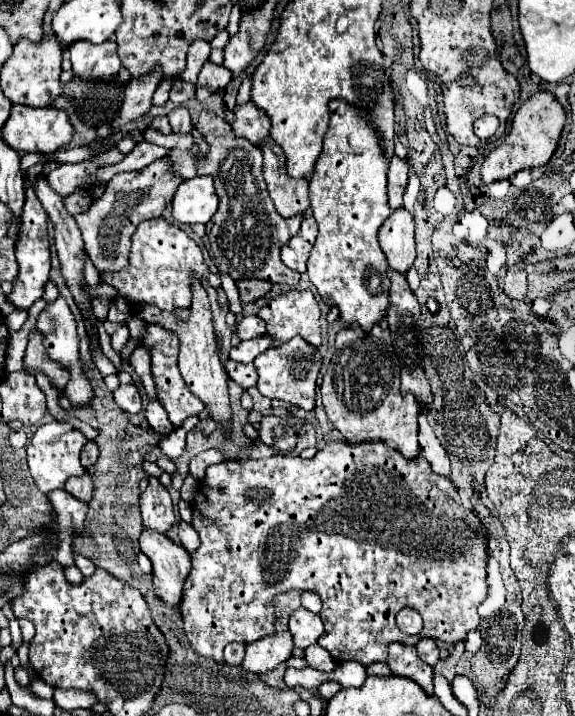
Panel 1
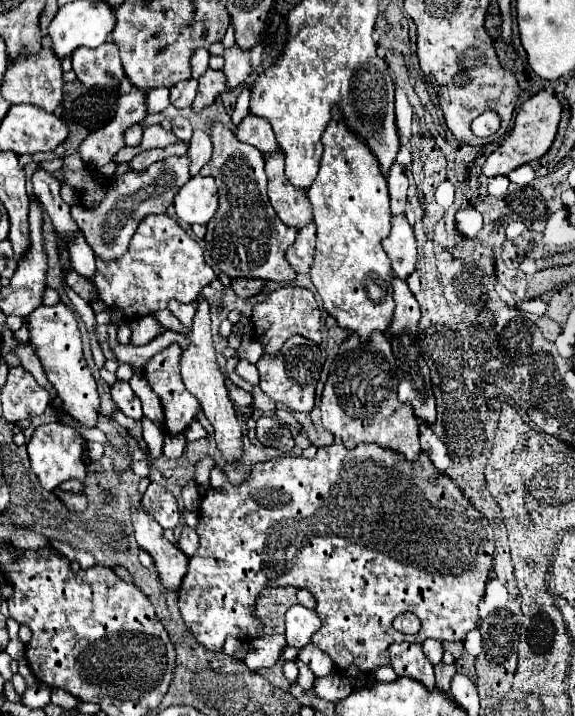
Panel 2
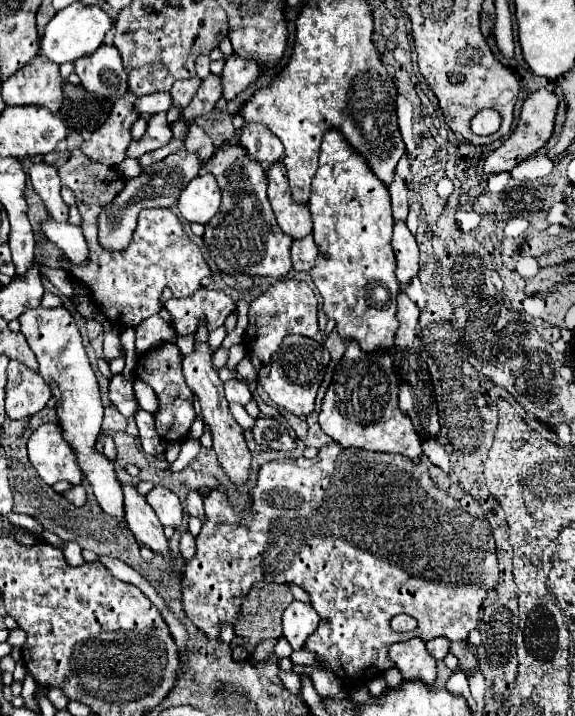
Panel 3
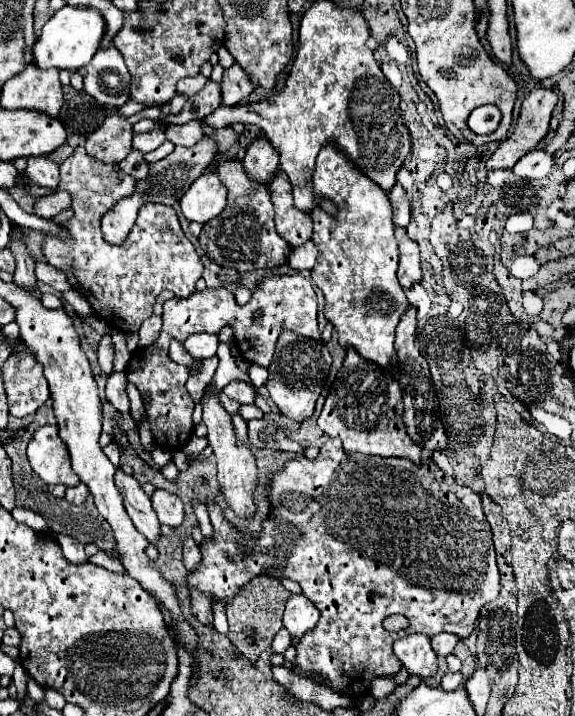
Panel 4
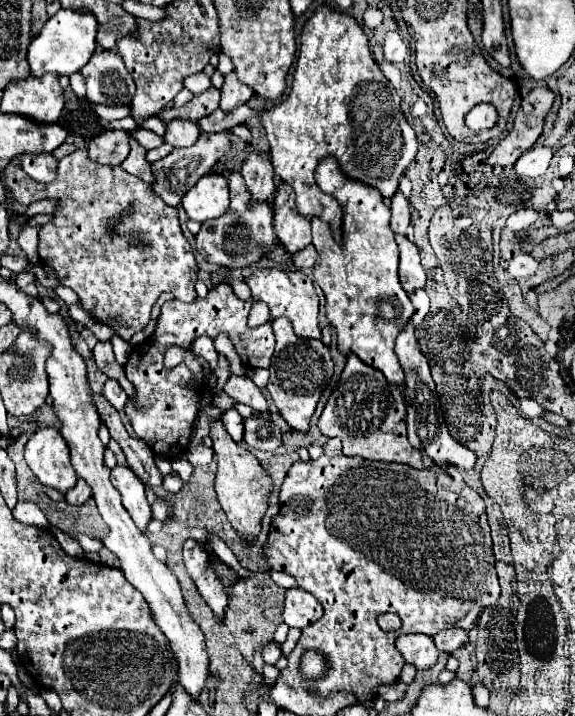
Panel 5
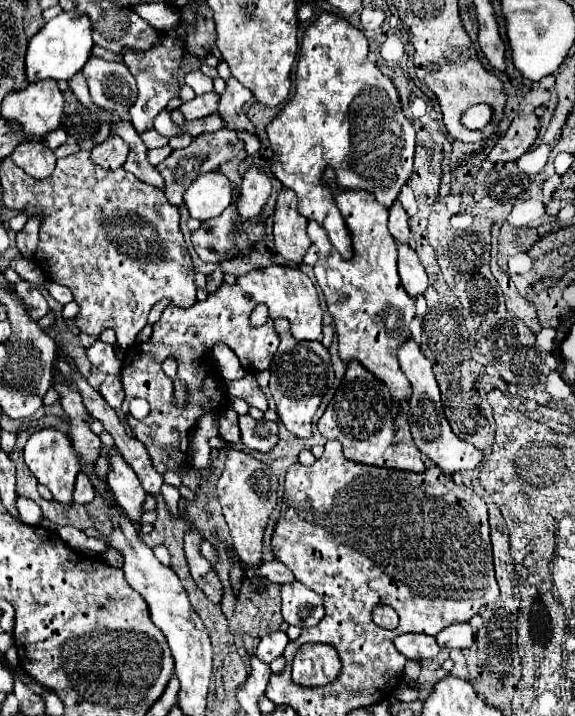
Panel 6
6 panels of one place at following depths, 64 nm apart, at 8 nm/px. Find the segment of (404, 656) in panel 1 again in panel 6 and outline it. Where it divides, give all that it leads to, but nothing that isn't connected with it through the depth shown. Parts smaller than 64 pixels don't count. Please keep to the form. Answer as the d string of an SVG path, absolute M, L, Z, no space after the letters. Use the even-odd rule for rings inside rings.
M400 634L394 638L394 646L408 660L418 660L418 662L434 658L440 650L440 646L436 644L436 638L426 634Z

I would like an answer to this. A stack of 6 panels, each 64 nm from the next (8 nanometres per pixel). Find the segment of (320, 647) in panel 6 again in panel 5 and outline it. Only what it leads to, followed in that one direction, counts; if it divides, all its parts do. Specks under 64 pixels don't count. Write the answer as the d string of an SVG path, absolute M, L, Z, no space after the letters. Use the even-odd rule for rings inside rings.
M306 650L300 658L300 674L306 679L318 680L326 674L326 658L318 650Z

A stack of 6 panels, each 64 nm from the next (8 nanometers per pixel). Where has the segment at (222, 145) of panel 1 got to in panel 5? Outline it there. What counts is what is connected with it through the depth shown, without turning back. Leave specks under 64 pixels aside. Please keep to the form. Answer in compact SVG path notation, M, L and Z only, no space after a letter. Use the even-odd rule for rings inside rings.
M238 172L228 176L230 186L230 208L220 218L208 220L202 224L196 234L196 250L206 262L224 266L224 268L246 268L260 258L268 256L278 244L272 228L272 208L268 204L258 204L258 208L246 208L250 192L246 192L246 184Z

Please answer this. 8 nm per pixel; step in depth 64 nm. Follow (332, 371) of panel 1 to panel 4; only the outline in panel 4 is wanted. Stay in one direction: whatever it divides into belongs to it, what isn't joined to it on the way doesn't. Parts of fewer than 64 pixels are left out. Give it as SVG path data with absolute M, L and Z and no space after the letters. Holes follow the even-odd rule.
M348 350L342 370L338 372L334 386L324 402L322 414L318 418L320 430L324 430L330 438L340 438L344 450L348 454L360 452L382 458L408 458L414 464L420 464L422 450L410 440L406 426L402 422L404 404L402 390L394 376L378 368L378 364L370 364L370 360L362 360L354 350Z

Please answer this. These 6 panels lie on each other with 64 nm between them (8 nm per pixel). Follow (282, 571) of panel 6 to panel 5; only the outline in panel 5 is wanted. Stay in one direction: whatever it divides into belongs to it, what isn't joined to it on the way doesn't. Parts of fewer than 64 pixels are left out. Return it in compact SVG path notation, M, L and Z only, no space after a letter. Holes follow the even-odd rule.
M268 570L268 574L270 574L270 578L278 584L278 586L282 586L282 588L294 588L296 586L296 580L290 576L290 574L286 574L286 572L272 572L272 570Z

